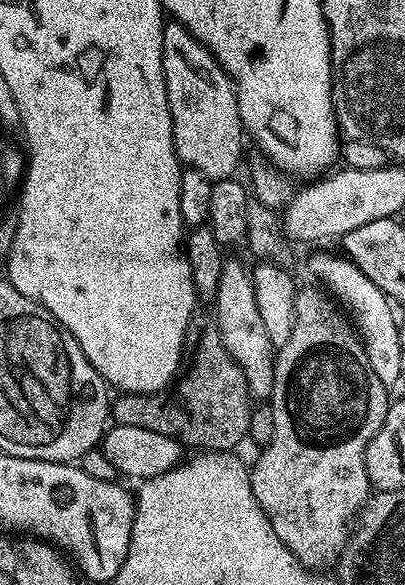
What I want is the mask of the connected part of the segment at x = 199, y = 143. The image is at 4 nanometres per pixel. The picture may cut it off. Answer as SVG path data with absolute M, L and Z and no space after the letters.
M164 22L161 53L173 141L180 164L184 168L196 167L212 181L232 178L244 158L245 132L231 78L215 60L213 52L203 43L197 42L180 23Z

